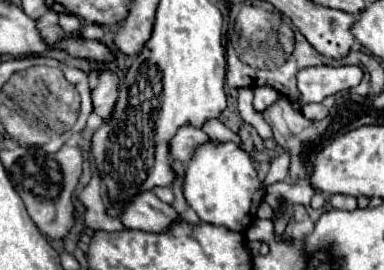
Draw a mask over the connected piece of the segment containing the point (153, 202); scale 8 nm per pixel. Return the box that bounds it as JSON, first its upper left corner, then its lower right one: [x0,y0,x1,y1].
[120,192,186,234]

